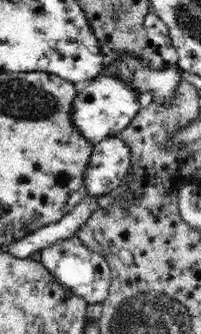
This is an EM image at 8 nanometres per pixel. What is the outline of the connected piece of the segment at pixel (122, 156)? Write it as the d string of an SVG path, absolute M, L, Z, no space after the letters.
M118 135L100 140L94 145L94 154L86 174L87 194L108 196L122 183L131 165L131 151Z

